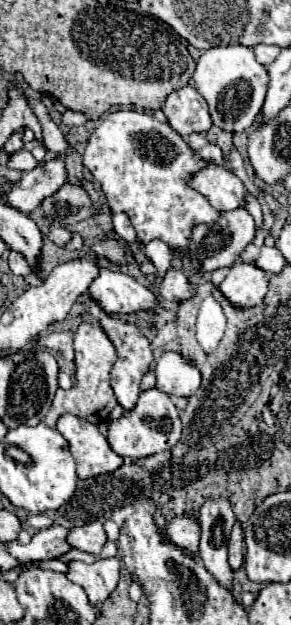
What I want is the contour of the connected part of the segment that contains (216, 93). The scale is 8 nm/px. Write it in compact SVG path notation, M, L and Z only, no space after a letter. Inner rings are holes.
M236 44L236 46L216 46L202 52L192 80L194 88L208 102L214 126L232 134L246 132L254 126L262 108L262 98L268 90L268 72L262 64L256 62L252 48Z

